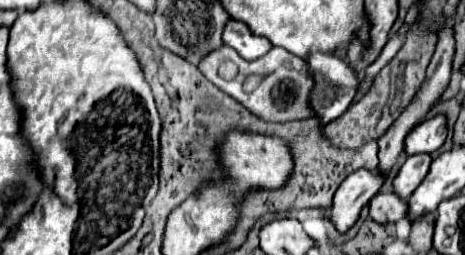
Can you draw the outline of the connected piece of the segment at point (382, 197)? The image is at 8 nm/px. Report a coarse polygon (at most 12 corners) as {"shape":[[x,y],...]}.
{"shape":[[394,192],[376,194],[370,218],[378,224],[406,218],[408,204]]}

